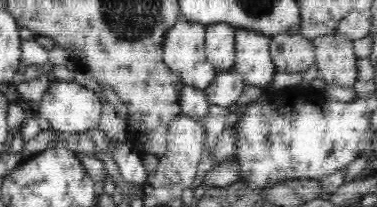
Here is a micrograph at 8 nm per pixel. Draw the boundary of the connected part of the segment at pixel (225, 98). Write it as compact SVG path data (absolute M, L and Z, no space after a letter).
M234 70L219 71L214 82L204 91L211 104L222 107L230 107L238 102L238 98L244 92L244 79Z

